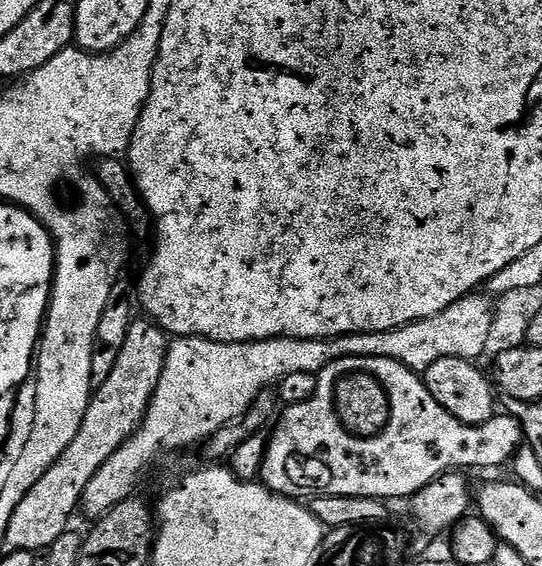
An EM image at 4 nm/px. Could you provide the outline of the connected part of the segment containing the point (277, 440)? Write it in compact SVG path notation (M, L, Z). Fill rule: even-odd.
M345 357L344 359L335 359L329 365L325 365L317 373L317 389L313 397L304 403L293 403L286 408L287 411L279 419L279 424L275 427L275 432L269 435L267 452L264 453L263 466L261 470L261 482L263 486L268 487L271 491L276 491L279 495L286 495L288 499L297 499L300 501L310 500L316 496L340 495L341 497L353 498L371 498L382 501L389 499L410 500L412 496L418 494L423 487L429 486L438 477L448 472L454 472L456 469L467 469L465 467L499 467L502 463L510 464L516 457L516 452L524 446L525 434L523 424L519 422L514 414L502 415L496 414L488 423L472 425L462 423L453 413L449 413L429 393L426 382L416 372L410 371L405 365L401 365L392 359L385 357ZM367 387L375 391L380 387L383 395L387 398L387 416L383 419L383 424L376 429L375 435L367 439Z

